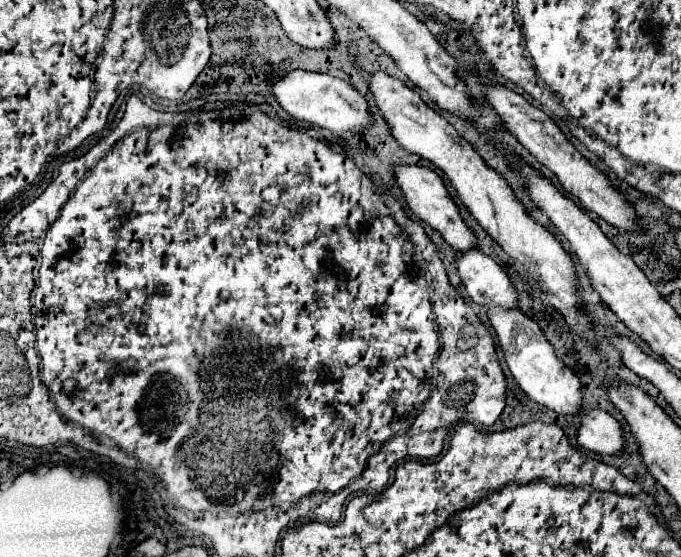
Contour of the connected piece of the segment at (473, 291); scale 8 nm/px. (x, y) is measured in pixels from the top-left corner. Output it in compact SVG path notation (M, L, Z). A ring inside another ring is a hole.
M478 247L456 251L454 265L470 299L486 309L516 307L516 291L500 265L484 255Z

